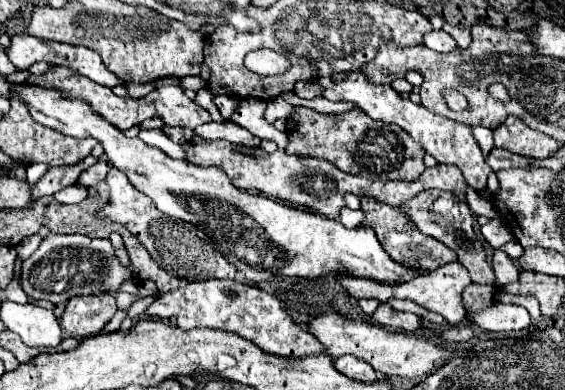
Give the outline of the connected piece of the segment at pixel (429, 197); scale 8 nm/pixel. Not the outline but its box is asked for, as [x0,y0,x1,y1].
[400,190,494,284]

